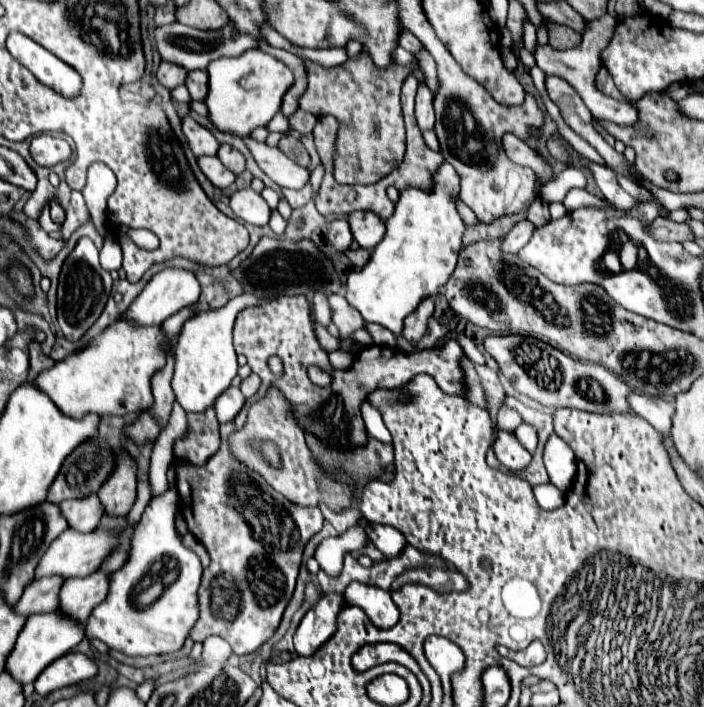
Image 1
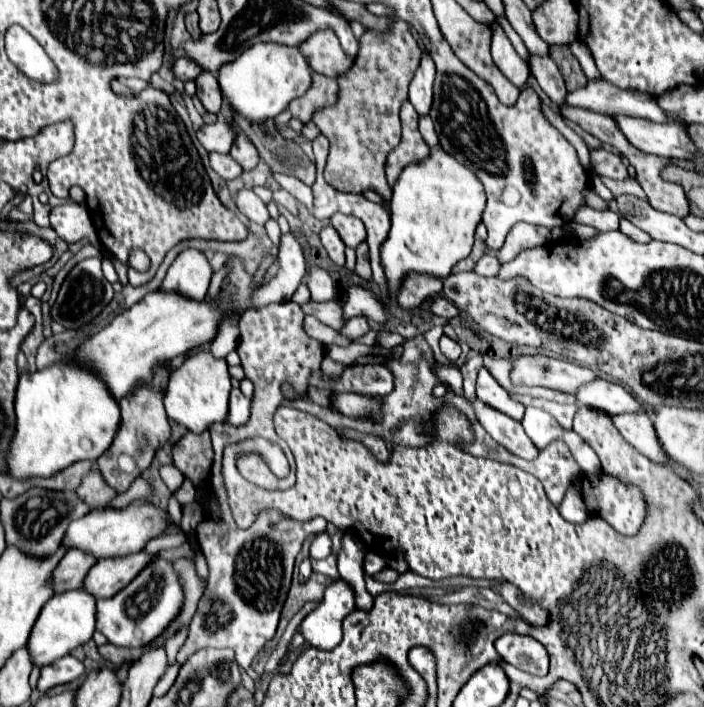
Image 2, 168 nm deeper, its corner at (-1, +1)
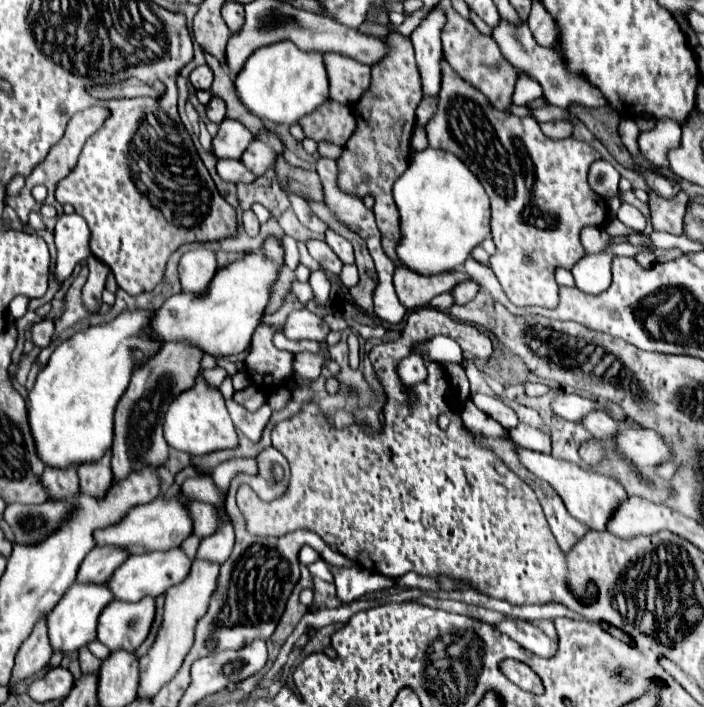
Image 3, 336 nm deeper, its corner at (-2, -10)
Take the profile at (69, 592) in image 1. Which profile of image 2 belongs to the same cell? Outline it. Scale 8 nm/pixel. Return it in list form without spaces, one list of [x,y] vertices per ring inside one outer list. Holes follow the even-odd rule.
[[[145,551],[131,553],[131,557],[121,557],[119,561],[99,561],[91,567],[91,571],[85,577],[85,589],[101,599],[111,597],[125,589],[133,577],[139,575],[141,569],[145,569],[157,555],[149,555]]]

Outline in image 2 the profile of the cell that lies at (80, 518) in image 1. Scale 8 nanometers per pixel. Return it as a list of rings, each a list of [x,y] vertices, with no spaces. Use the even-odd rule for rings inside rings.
[[[95,467],[87,473],[87,477],[83,477],[83,485],[79,485],[77,493],[93,509],[105,509],[105,505],[117,495],[117,491],[103,481],[103,475]]]

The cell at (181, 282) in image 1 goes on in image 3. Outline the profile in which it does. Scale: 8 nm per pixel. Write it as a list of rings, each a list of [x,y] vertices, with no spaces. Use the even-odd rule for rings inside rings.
[[[206,248],[190,250],[180,258],[178,274],[180,274],[180,286],[182,292],[192,292],[192,294],[202,294],[212,276],[216,274],[216,256],[214,252]]]

